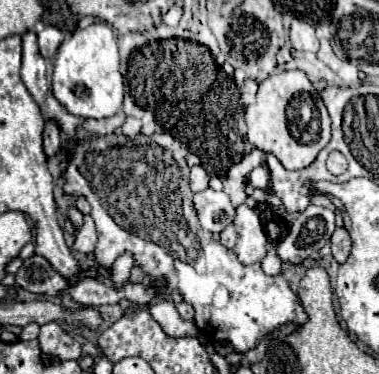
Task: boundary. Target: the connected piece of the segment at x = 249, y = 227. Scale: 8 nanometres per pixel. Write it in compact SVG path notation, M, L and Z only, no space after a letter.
M241 205L233 223L237 227L237 245L233 247L235 255L243 265L259 263L268 251L269 239L263 231L257 211L247 205Z

